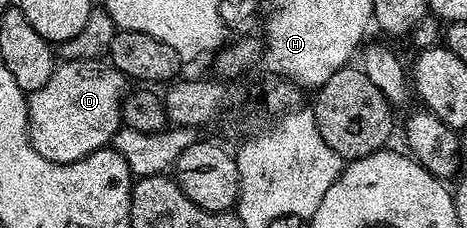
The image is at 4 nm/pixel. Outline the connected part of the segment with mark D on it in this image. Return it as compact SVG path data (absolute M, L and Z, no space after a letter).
M60 61L55 67L53 76L49 76L47 83L40 90L30 91L27 99L31 147L41 156L45 156L45 160L64 164L80 162L82 158L89 157L94 150L104 149L121 129L123 104L129 94L127 86L129 86L127 77L106 61Z

